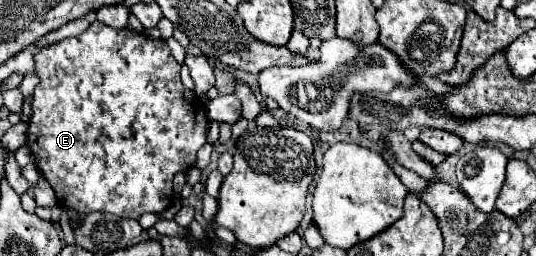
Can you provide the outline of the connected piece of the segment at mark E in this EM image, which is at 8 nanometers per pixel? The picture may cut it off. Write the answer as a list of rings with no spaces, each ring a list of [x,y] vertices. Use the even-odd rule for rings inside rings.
[[[94,21],[88,27],[88,31],[84,31],[80,37],[58,41],[56,45],[50,45],[50,47],[42,49],[40,53],[36,53],[34,65],[36,65],[34,75],[40,79],[40,83],[36,85],[34,95],[32,95],[32,117],[30,117],[30,125],[28,125],[28,147],[32,151],[32,157],[38,165],[38,169],[42,171],[44,179],[56,191],[58,203],[62,207],[76,209],[80,215],[88,215],[90,211],[100,211],[100,213],[114,213],[114,215],[132,217],[132,219],[138,219],[144,213],[162,213],[166,207],[170,207],[172,195],[174,195],[172,193],[172,179],[174,179],[176,173],[190,171],[196,165],[196,153],[208,141],[210,121],[208,121],[208,117],[204,117],[204,105],[200,103],[196,93],[186,89],[180,83],[180,65],[172,57],[166,41],[162,41],[162,39],[150,41],[142,33],[134,33],[130,29],[112,29],[112,27],[108,27],[100,21]]]

